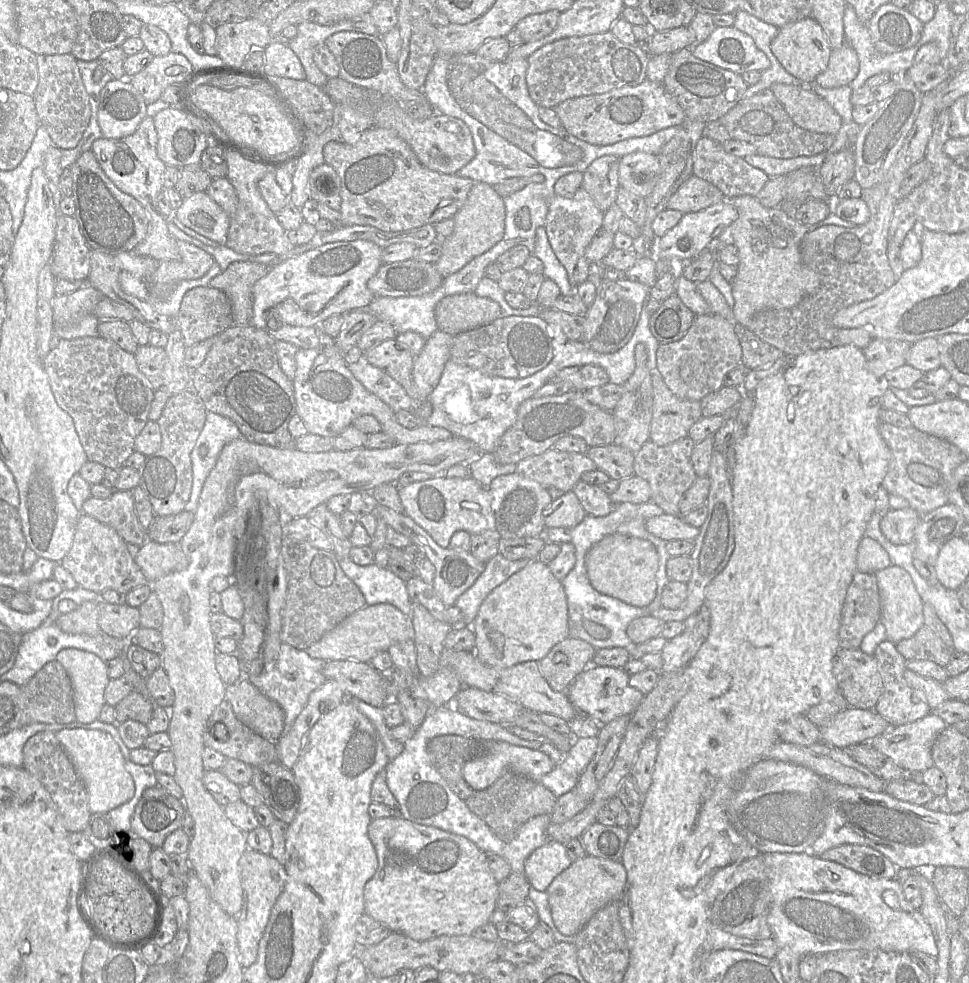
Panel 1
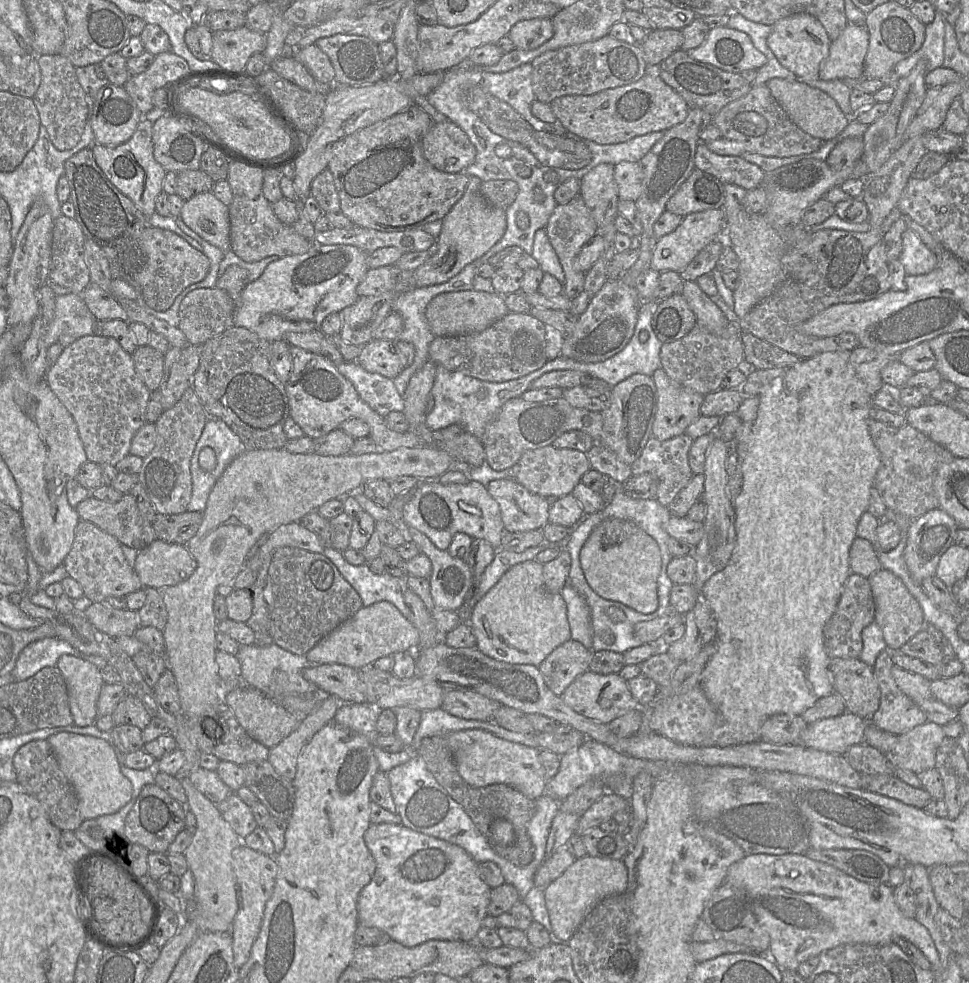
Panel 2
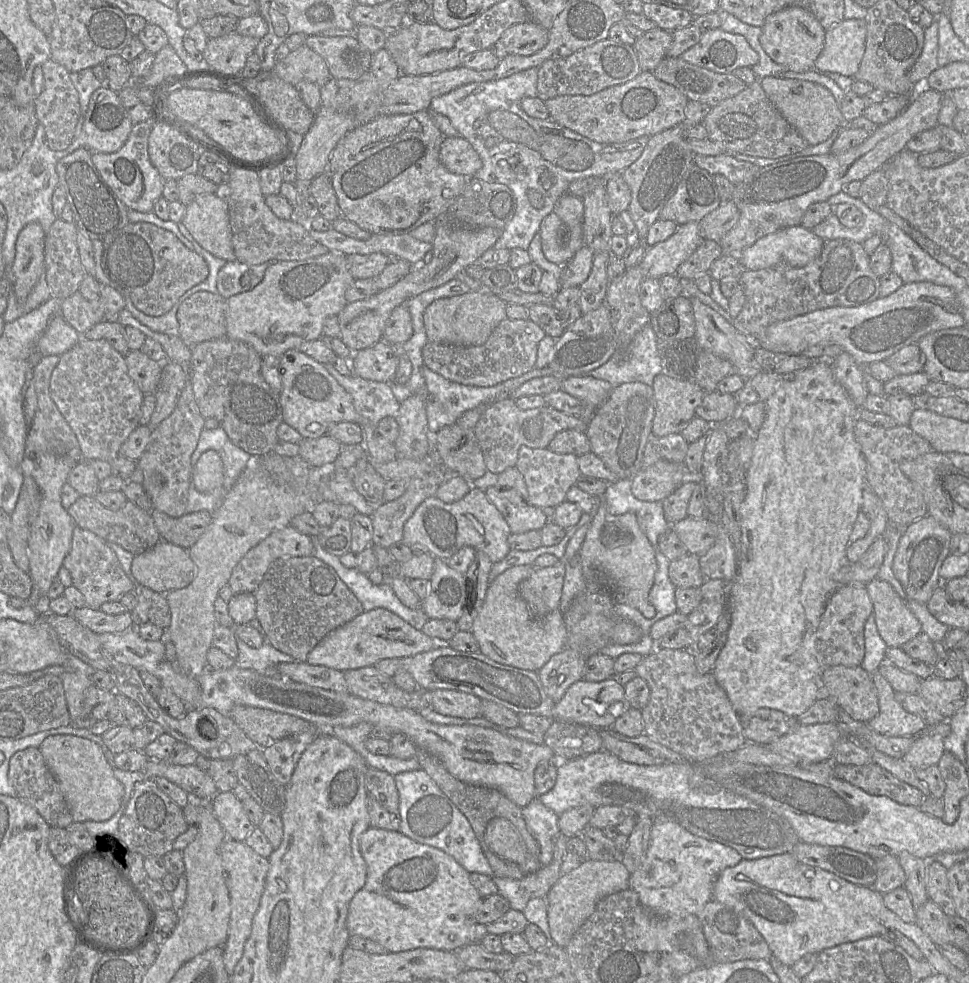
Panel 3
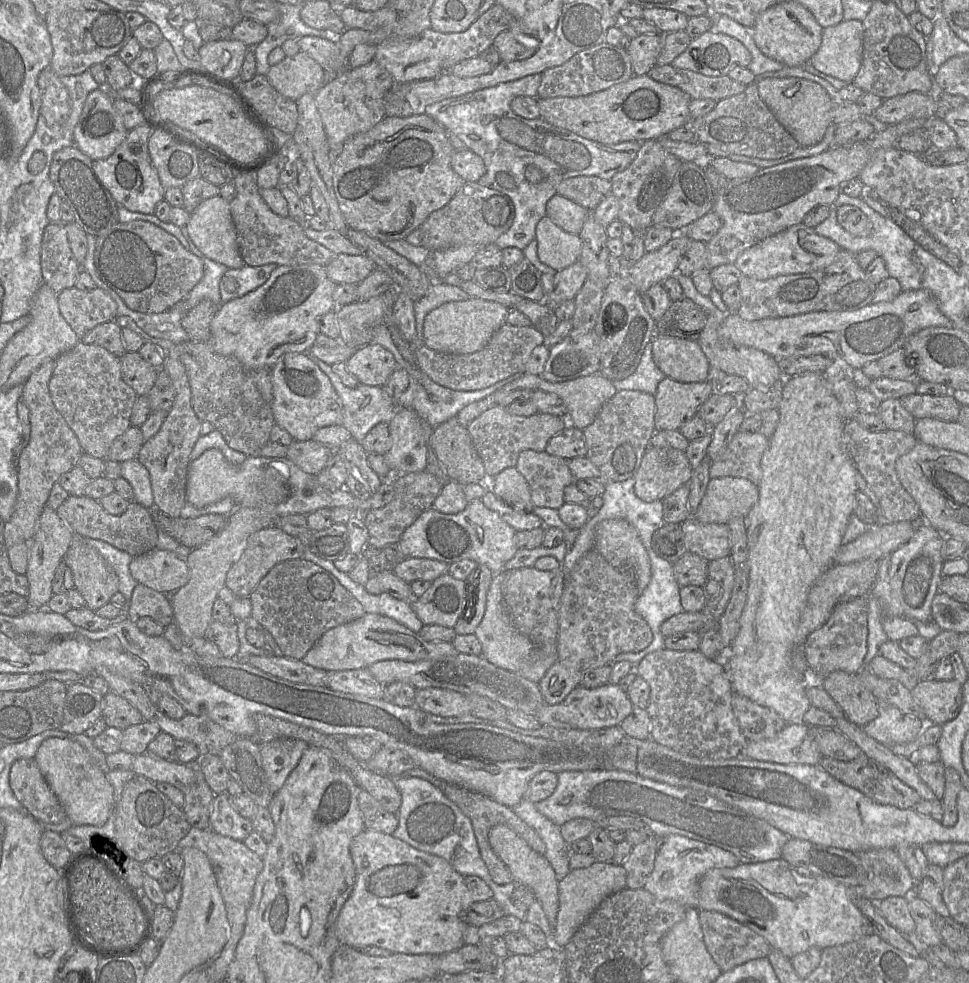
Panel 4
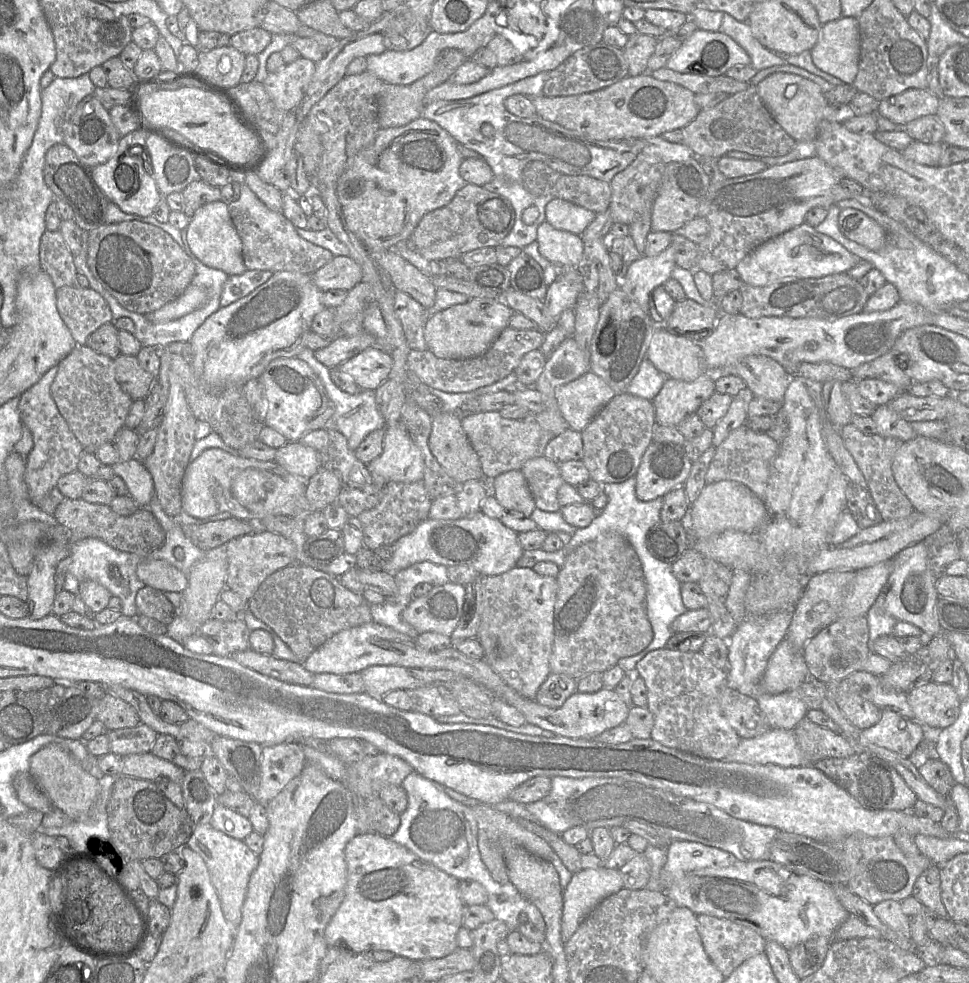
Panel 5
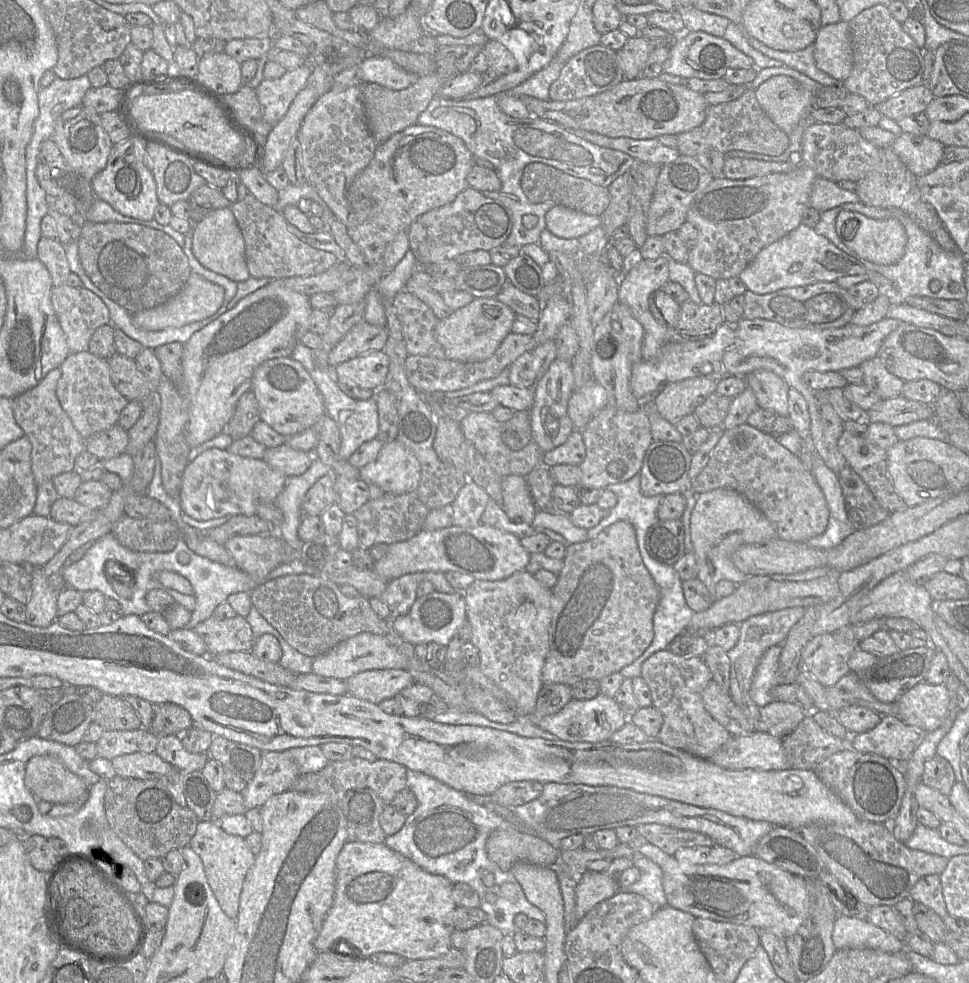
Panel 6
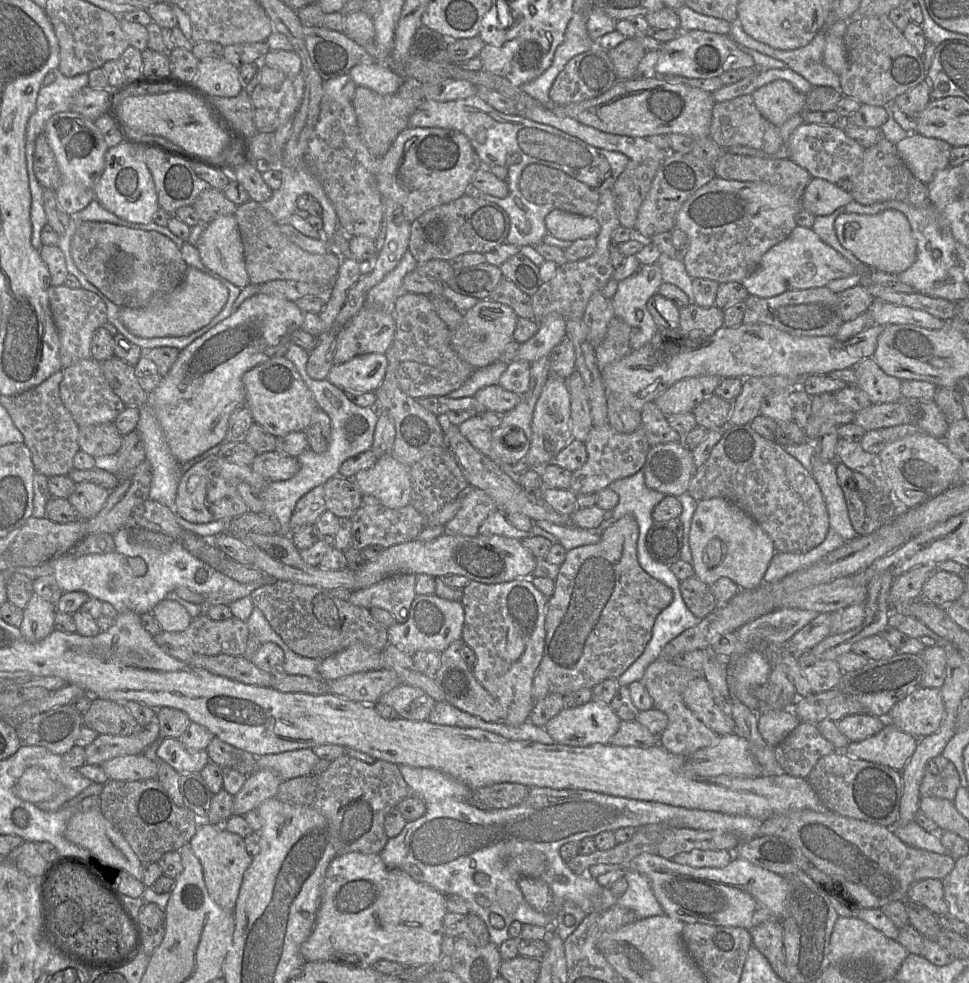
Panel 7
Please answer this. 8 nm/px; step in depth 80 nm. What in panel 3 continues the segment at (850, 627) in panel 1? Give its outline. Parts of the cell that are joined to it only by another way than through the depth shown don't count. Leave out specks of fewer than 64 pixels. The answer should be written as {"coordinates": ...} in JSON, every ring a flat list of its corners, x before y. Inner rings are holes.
{"coordinates":[[848,584,838,588,828,601,815,636,818,660,823,668,836,665,856,667,862,664,865,654,864,626,872,613,873,604,866,585]]}

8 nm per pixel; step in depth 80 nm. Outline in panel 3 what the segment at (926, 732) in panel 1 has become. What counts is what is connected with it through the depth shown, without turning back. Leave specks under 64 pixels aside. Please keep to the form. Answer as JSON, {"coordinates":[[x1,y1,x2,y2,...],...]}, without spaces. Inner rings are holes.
{"coordinates":[[917,735,902,759,914,770,938,765,945,752,943,740,943,737,936,735]]}

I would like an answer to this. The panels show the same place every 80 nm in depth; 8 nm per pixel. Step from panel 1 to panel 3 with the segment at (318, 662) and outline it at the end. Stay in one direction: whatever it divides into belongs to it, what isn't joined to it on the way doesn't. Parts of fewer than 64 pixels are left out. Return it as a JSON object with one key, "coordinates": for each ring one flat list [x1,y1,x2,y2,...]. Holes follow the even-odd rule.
{"coordinates":[[236,637,238,656,235,665,241,669,252,669,259,674,277,674,276,666,279,663,293,663,296,660,276,648,269,641,261,647,252,648]]}

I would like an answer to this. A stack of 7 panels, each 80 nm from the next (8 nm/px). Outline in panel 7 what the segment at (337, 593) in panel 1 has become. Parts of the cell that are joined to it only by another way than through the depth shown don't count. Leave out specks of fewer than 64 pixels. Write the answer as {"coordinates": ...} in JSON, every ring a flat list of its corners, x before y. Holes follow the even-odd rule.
{"coordinates":[[276,581,255,589,250,597,285,644,300,656,323,659,355,643,383,652,389,644,388,628,377,622,369,609,341,600,328,589]]}

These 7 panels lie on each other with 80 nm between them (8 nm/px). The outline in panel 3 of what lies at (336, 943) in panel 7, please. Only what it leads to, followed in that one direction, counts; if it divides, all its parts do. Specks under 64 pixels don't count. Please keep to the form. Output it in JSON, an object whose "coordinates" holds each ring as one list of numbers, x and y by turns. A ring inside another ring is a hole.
{"coordinates":[[369,827,360,836,360,851,367,865,366,882,352,898,348,907,346,927,351,935,358,935,370,939,387,949,388,952,402,952,417,948,431,948,444,951,457,951,470,944,469,929,476,922,476,915,483,899,470,881,470,873,461,866,452,856,435,847,418,843,399,831]]}

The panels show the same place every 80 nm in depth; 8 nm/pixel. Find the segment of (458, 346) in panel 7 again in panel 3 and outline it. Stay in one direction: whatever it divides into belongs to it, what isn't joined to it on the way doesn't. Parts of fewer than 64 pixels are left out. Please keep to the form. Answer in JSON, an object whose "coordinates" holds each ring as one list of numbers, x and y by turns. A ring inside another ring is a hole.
{"coordinates":[[469,291,433,301,424,311,424,326,429,342,459,346,483,345,506,316,506,304,493,292]]}

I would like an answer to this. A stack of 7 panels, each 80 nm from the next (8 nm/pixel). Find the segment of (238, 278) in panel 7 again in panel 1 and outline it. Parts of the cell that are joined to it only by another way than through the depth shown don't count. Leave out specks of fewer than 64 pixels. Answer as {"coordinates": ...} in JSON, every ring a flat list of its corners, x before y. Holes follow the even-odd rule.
{"coordinates":[[206,191,183,198,176,216,198,234,226,245,230,217]]}

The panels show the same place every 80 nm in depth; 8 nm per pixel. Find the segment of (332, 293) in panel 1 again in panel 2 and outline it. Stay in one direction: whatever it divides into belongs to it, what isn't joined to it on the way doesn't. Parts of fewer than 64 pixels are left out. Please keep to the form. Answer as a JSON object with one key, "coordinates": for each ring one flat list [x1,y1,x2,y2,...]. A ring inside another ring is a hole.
{"coordinates":[[317,245,305,254,287,256,279,258,277,261,270,263,263,274,254,282,249,283,242,291,239,300,235,304,234,326,246,328,256,333,260,338,269,342,284,340,287,333,290,332,309,332,320,328,323,320,332,313,340,313,346,307,352,305,359,297,356,293,358,284,363,280,369,270,366,264,367,255,359,248,352,245]]}

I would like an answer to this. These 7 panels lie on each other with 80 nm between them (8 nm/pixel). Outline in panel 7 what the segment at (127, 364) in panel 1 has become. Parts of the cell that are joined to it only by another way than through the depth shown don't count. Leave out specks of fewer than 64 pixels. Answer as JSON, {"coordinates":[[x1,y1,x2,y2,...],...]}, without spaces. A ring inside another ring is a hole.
{"coordinates":[[93,358,80,360,63,369,63,373,59,390,60,397,79,427,114,422,126,407,105,379,101,363]]}

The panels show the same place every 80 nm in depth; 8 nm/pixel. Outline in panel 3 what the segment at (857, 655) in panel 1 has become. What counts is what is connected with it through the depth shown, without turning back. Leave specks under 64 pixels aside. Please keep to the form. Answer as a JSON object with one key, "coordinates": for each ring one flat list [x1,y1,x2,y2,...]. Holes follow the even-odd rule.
{"coordinates":[[859,665,824,668,824,695,832,698,853,720,869,722,879,712,879,699,872,676]]}

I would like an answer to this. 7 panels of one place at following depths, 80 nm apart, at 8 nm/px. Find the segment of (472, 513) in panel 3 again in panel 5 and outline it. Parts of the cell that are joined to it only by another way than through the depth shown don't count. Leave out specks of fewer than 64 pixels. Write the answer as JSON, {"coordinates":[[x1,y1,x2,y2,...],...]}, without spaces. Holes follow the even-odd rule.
{"coordinates":[[481,510,471,516,453,520,427,518,414,531,392,544,392,557,384,562,382,571,395,575,415,563,429,561,446,567,468,565,480,576,496,576,514,568,523,555,524,549,517,536,514,530,486,516]]}

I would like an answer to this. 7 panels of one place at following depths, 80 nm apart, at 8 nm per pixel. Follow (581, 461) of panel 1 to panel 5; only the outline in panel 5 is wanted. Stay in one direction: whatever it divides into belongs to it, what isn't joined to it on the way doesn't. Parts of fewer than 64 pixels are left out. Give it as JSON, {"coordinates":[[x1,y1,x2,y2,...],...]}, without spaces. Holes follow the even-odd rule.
{"coordinates":[[539,456,527,460,521,467,537,508,546,512,561,510,557,493,564,480,559,464]]}

